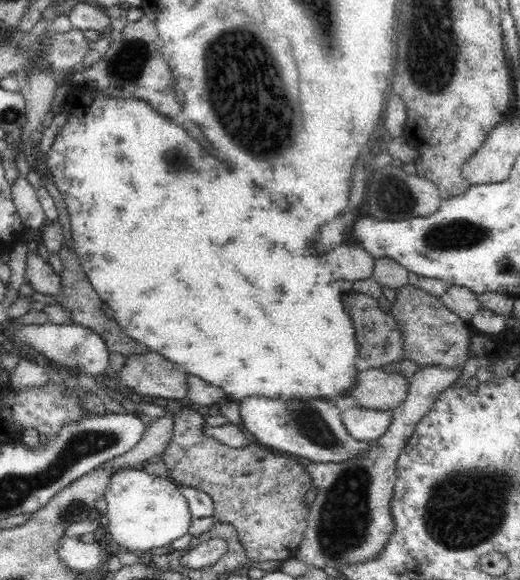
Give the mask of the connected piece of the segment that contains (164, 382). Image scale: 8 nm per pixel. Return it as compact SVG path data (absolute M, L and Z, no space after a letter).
M159 353L129 357L117 373L121 381L137 393L161 399L181 401L187 398L188 381L183 369Z

